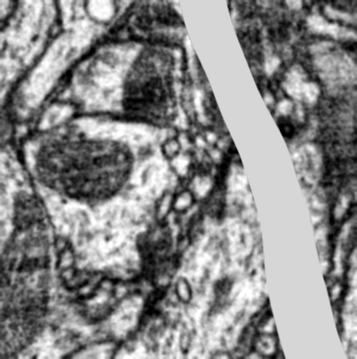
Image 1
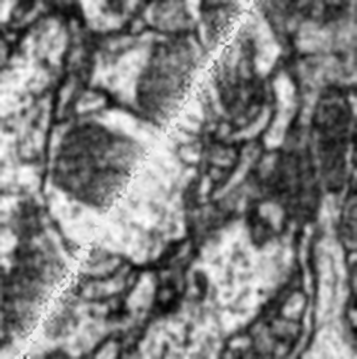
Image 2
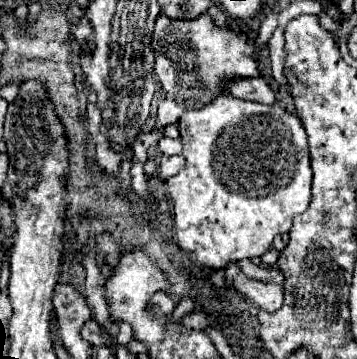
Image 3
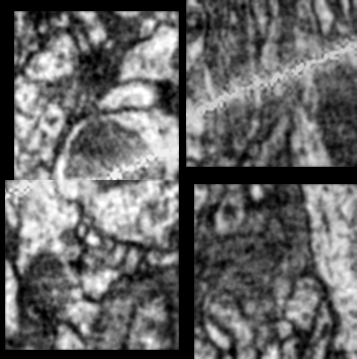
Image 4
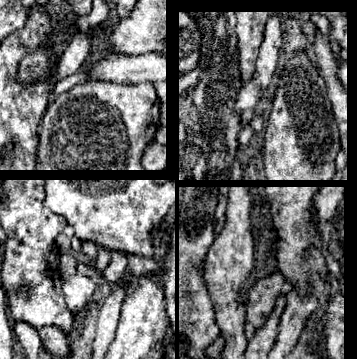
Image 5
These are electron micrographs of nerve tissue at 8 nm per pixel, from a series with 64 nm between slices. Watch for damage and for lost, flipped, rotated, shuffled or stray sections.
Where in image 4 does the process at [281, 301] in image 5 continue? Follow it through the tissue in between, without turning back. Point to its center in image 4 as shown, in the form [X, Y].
[291, 349]

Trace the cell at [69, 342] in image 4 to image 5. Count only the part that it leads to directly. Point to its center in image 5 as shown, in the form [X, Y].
[57, 343]

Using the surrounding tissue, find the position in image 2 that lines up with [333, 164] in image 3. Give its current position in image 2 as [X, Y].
[19, 170]

